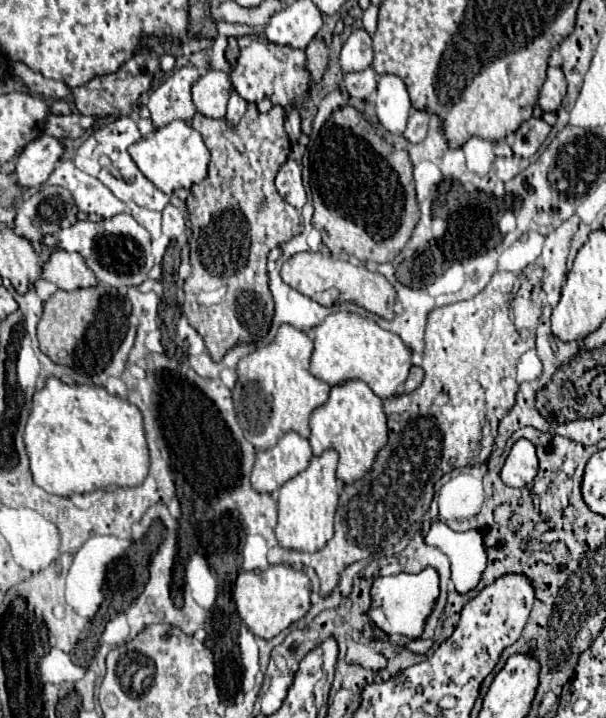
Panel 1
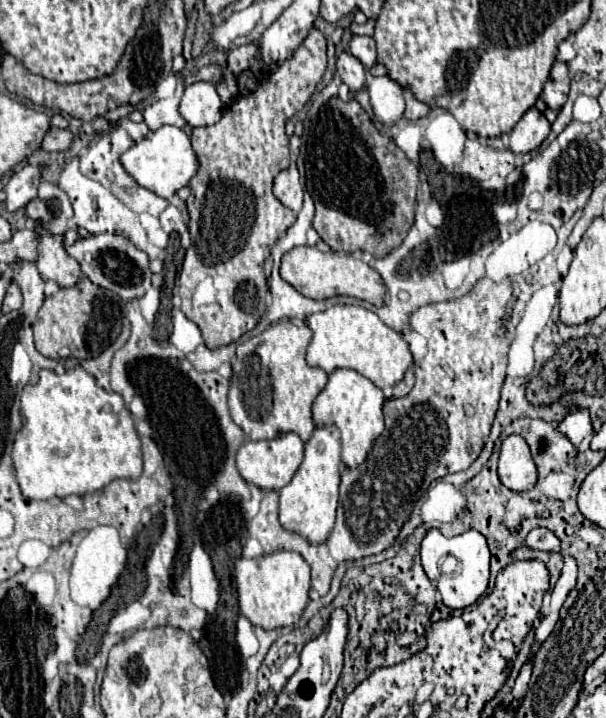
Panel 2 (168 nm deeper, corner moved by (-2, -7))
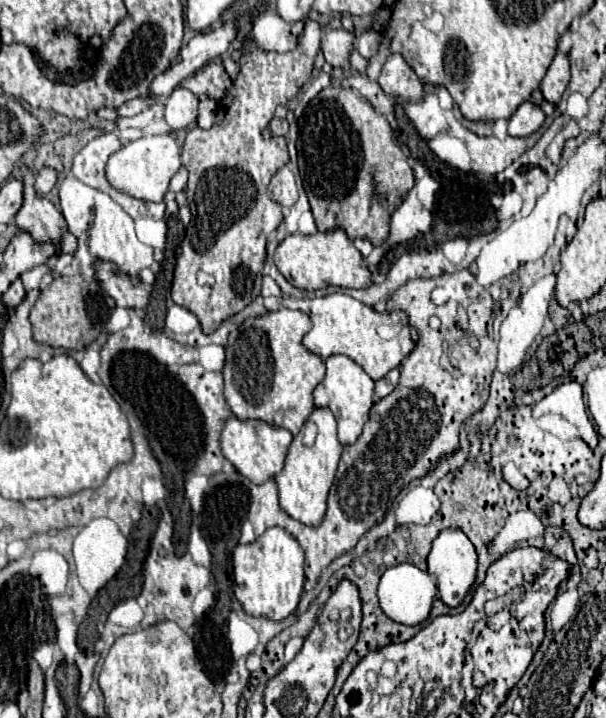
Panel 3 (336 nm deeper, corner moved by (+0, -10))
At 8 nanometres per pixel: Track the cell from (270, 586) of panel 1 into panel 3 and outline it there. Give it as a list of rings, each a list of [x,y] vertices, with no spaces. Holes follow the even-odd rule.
[[[274,526],[268,528],[252,544],[236,546],[234,556],[234,596],[246,610],[256,618],[268,618],[280,622],[296,612],[300,594],[304,590],[304,552],[294,536]]]

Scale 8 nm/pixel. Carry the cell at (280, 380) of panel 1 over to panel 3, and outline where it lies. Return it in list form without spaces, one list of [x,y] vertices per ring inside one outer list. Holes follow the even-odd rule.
[[[280,310],[268,312],[260,318],[248,318],[240,328],[232,330],[226,344],[226,364],[224,364],[224,398],[232,414],[238,420],[262,420],[274,428],[286,428],[290,432],[300,432],[306,416],[314,410],[312,392],[326,376],[324,360],[302,346],[304,334],[310,330],[310,318],[304,312]]]

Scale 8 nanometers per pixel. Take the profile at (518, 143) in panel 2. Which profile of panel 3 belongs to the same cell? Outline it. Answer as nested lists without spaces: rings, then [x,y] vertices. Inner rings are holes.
[[[526,100],[522,106],[518,106],[514,116],[508,120],[508,134],[516,138],[530,136],[544,124],[544,118],[546,118],[544,112],[536,104]]]

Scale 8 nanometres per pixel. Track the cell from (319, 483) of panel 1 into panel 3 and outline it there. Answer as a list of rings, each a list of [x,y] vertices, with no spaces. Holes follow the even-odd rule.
[[[314,408],[310,420],[318,426],[316,444],[312,448],[306,448],[300,436],[294,436],[294,442],[290,444],[290,452],[286,456],[286,466],[282,474],[276,476],[276,484],[280,494],[280,508],[290,518],[316,528],[326,514],[326,500],[328,500],[330,484],[334,484],[338,460],[342,454],[342,444],[336,438],[336,420],[328,408]]]

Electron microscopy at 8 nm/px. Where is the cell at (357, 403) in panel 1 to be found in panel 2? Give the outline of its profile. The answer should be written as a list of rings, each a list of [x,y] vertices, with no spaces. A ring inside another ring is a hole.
[[[334,369],[334,373],[328,375],[326,387],[314,399],[312,413],[316,425],[328,425],[328,421],[332,421],[340,429],[344,465],[348,467],[360,465],[360,461],[364,461],[364,457],[368,455],[368,449],[372,449],[372,441],[384,431],[382,405],[384,405],[382,389],[376,387],[364,375],[356,373],[354,369]]]

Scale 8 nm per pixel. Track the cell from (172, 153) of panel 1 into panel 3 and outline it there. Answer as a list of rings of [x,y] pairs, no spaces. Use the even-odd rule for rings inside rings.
[[[146,136],[136,142],[130,142],[122,146],[118,152],[114,152],[106,166],[106,178],[108,182],[118,188],[120,192],[126,192],[134,198],[148,200],[148,202],[162,202],[164,194],[168,192],[168,184],[172,176],[180,170],[180,146],[176,138],[170,136]]]

